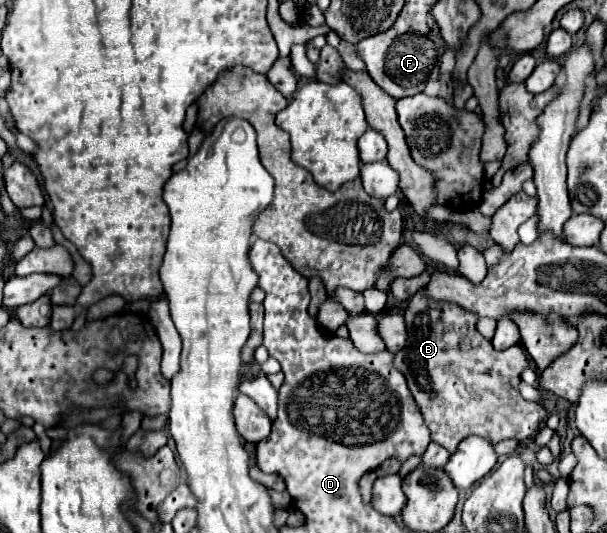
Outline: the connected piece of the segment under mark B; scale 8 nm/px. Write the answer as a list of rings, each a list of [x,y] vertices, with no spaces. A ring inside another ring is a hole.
[[[418,290],[406,310],[404,310],[404,320],[406,320],[406,330],[408,330],[408,340],[406,346],[394,356],[394,366],[406,376],[408,388],[416,400],[416,404],[422,410],[422,416],[426,420],[426,426],[432,432],[432,442],[440,444],[446,448],[450,454],[454,454],[456,446],[466,438],[466,436],[480,436],[488,438],[490,442],[500,442],[506,438],[514,438],[518,442],[526,442],[532,438],[544,418],[548,416],[546,408],[536,402],[526,402],[520,392],[520,374],[528,366],[526,354],[522,346],[512,346],[502,352],[494,350],[492,342],[486,340],[478,330],[476,330],[476,316],[470,312],[464,312],[460,306],[452,302],[438,302],[430,300],[424,296],[424,290]]]

